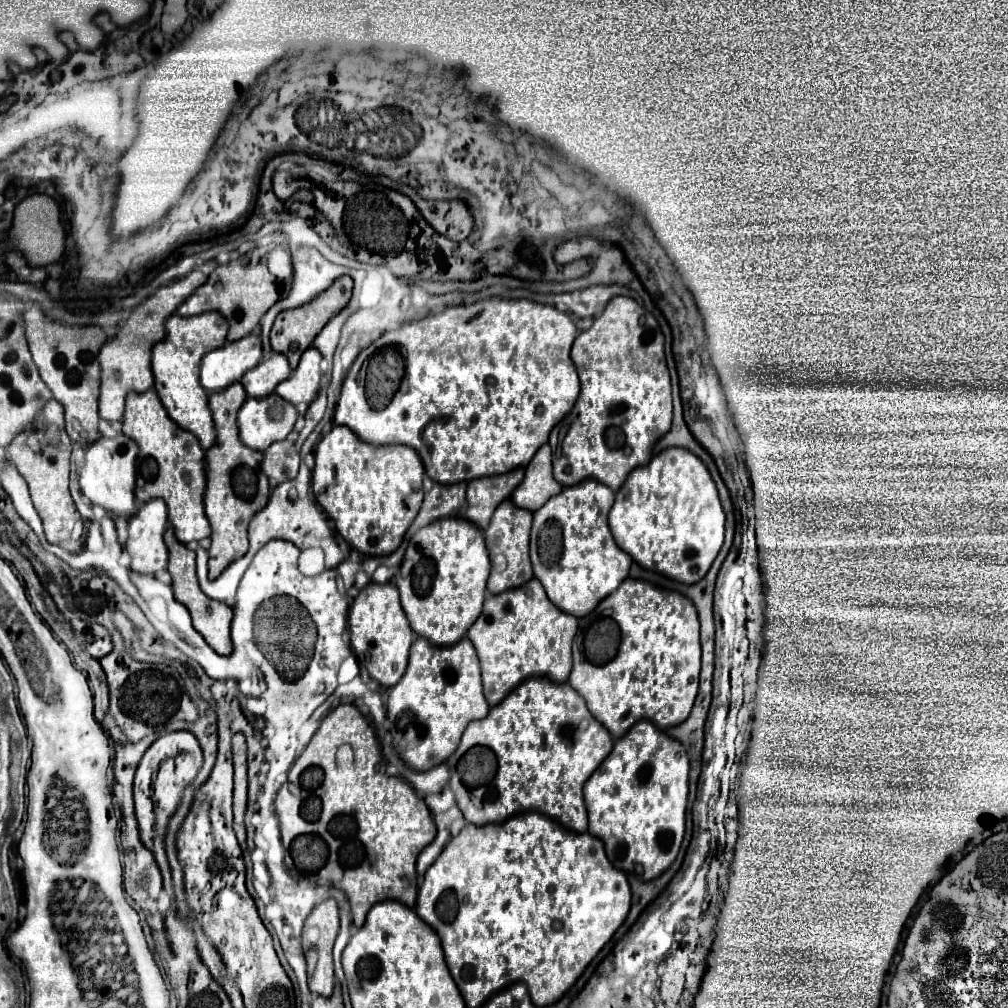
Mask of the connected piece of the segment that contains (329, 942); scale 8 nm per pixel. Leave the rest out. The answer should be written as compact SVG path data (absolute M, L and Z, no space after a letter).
M334 899L322 901L308 915L302 931L304 953L308 959L310 991L318 995L332 995L334 989L334 963L332 947L340 929L338 905Z

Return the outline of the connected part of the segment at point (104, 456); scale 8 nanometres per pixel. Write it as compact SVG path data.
M118 433L116 437L98 437L94 443L84 447L84 467L80 469L80 489L82 493L96 505L102 505L106 511L116 513L116 515L132 515L132 511L136 509L134 505L134 495L132 495L132 487L134 487L134 477L136 477L136 469L134 469L134 461L138 455L138 447L136 441L130 439L124 433Z

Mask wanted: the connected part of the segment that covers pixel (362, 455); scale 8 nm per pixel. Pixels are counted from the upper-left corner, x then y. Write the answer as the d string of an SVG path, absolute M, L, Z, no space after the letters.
M334 425L330 433L326 433L316 449L314 449L316 465L312 469L312 491L322 505L322 509L330 515L336 523L340 535L356 547L362 555L388 555L392 553L410 523L416 517L416 511L422 503L422 479L424 479L424 465L420 455L408 445L372 445L362 441L356 433L348 427Z

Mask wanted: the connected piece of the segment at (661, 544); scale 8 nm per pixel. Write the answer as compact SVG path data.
M668 447L654 455L648 465L636 467L628 473L624 485L616 493L616 501L608 513L614 541L642 567L660 571L670 579L682 583L696 583L702 579L724 543L724 509L720 505L718 489L706 465L684 447Z

